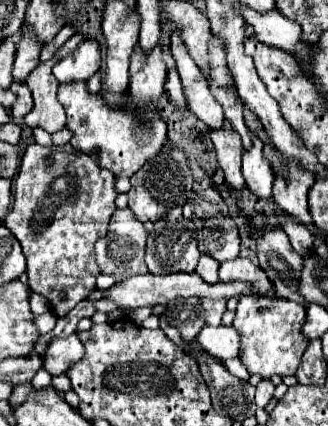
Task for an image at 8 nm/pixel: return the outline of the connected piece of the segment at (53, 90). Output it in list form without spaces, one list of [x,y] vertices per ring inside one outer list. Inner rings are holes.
[[[51,57],[45,63],[39,63],[27,77],[27,87],[33,93],[33,109],[25,115],[29,127],[41,127],[47,133],[61,131],[65,127],[65,109],[57,101],[57,79],[51,73],[51,67],[57,63],[57,57]]]

